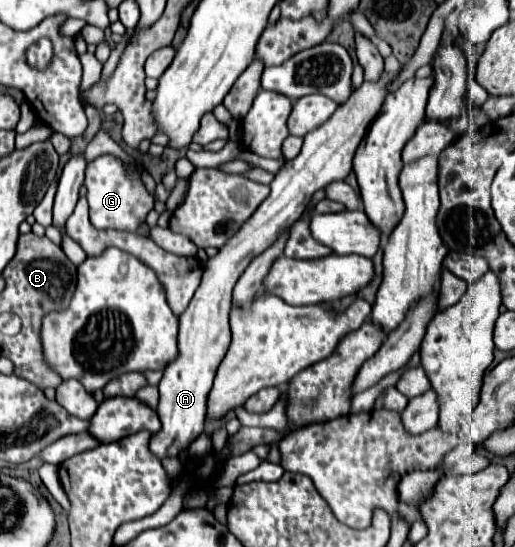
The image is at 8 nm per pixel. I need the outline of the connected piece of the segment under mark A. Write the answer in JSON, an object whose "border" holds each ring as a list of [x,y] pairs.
{"border":[[[383,75],[379,85],[363,85],[349,97],[347,103],[339,105],[335,117],[323,125],[323,129],[315,129],[315,133],[307,133],[301,153],[285,161],[285,165],[275,173],[271,181],[269,197],[259,205],[259,209],[251,215],[251,221],[239,229],[223,249],[215,257],[205,263],[205,273],[201,285],[191,299],[187,311],[179,317],[179,355],[165,367],[163,379],[159,383],[159,419],[163,423],[161,431],[151,437],[151,449],[157,457],[179,455],[179,451],[187,449],[187,445],[203,433],[203,423],[207,415],[207,395],[213,387],[213,379],[219,363],[223,361],[229,343],[231,343],[231,327],[229,327],[229,311],[231,311],[231,293],[247,269],[247,265],[261,255],[271,243],[277,241],[305,211],[313,193],[327,187],[333,181],[341,181],[351,173],[353,155],[357,145],[361,143],[365,131],[371,121],[377,117],[383,99],[387,95],[389,79]]]}

